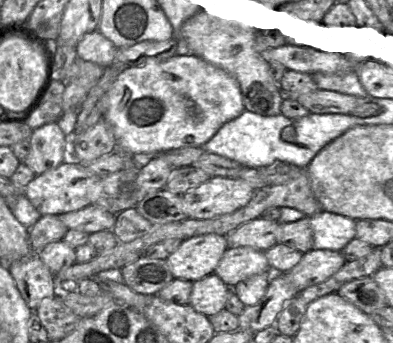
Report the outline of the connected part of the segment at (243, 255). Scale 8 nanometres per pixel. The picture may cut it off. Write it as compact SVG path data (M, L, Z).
M230 246L223 254L214 274L233 288L238 282L252 275L270 271L264 251L249 246Z

